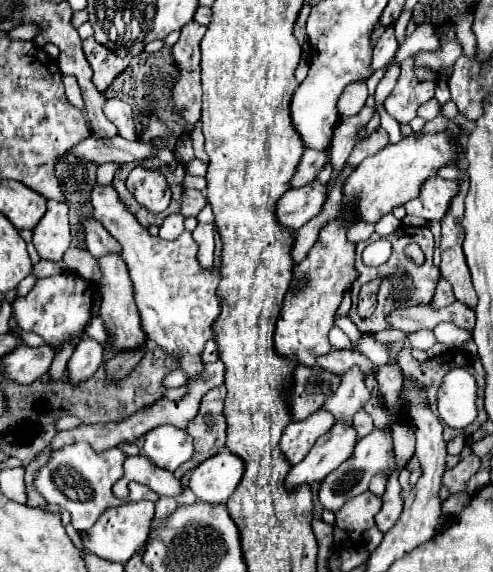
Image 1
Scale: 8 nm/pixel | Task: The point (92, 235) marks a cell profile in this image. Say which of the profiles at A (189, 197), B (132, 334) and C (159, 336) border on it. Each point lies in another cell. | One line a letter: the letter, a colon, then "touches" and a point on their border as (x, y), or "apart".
A: apart
B: touches (108, 253)
C: touches (108, 232)

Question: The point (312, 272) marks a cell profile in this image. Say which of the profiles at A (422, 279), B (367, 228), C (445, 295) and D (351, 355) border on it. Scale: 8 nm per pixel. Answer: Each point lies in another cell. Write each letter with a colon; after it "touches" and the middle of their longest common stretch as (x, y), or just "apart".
A: touches (354, 264)
B: touches (348, 231)
C: apart
D: touches (320, 355)

